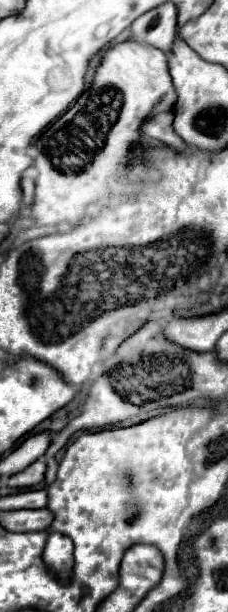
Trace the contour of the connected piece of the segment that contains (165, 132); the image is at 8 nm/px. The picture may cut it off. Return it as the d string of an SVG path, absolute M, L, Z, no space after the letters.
M155 113L153 117L149 117L143 125L145 129L145 135L149 139L155 139L155 141L161 141L177 151L187 151L189 145L175 133L173 129L173 113Z

